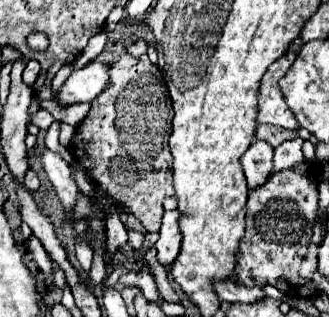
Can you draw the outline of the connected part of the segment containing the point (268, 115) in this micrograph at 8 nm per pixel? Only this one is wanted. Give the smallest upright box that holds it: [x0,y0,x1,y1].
[257,38,303,130]

